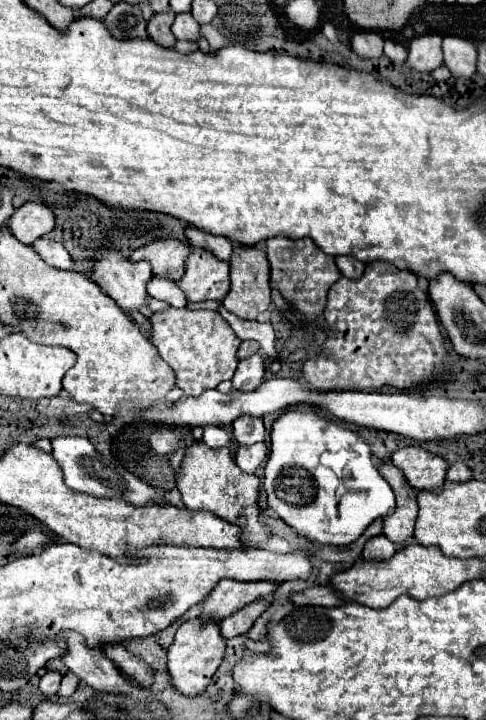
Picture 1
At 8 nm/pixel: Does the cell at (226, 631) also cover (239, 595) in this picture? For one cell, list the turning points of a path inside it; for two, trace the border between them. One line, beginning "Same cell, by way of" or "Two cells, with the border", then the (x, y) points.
Two cells, with the border (219, 623), (223, 618), (231, 616), (231, 614), (238, 612), (241, 608), (247, 607), (247, 604), (252, 604), (259, 599)

